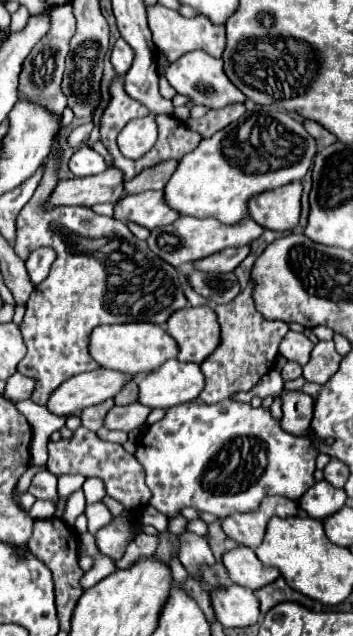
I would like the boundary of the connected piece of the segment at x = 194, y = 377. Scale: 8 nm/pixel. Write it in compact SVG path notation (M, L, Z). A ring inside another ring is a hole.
M170 359L164 367L160 367L160 371L140 379L138 387L138 401L142 405L170 409L174 405L198 399L204 389L204 375L198 363Z

